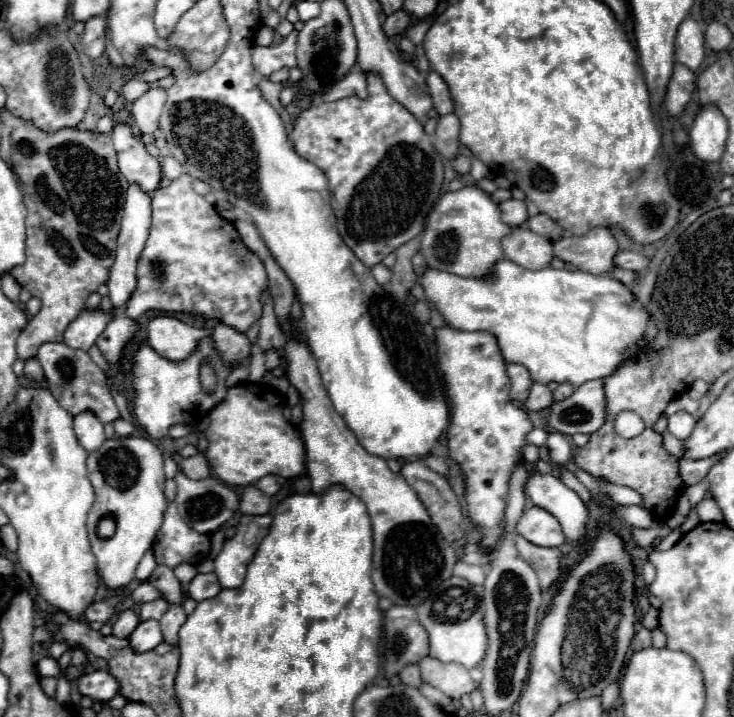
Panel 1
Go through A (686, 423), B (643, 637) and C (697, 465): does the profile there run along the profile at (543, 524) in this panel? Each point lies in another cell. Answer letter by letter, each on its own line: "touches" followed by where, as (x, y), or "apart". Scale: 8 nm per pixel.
A: apart
B: apart
C: apart

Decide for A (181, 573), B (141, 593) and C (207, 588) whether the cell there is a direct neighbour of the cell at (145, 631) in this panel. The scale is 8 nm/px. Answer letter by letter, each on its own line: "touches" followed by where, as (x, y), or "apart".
A: apart
B: apart
C: apart

